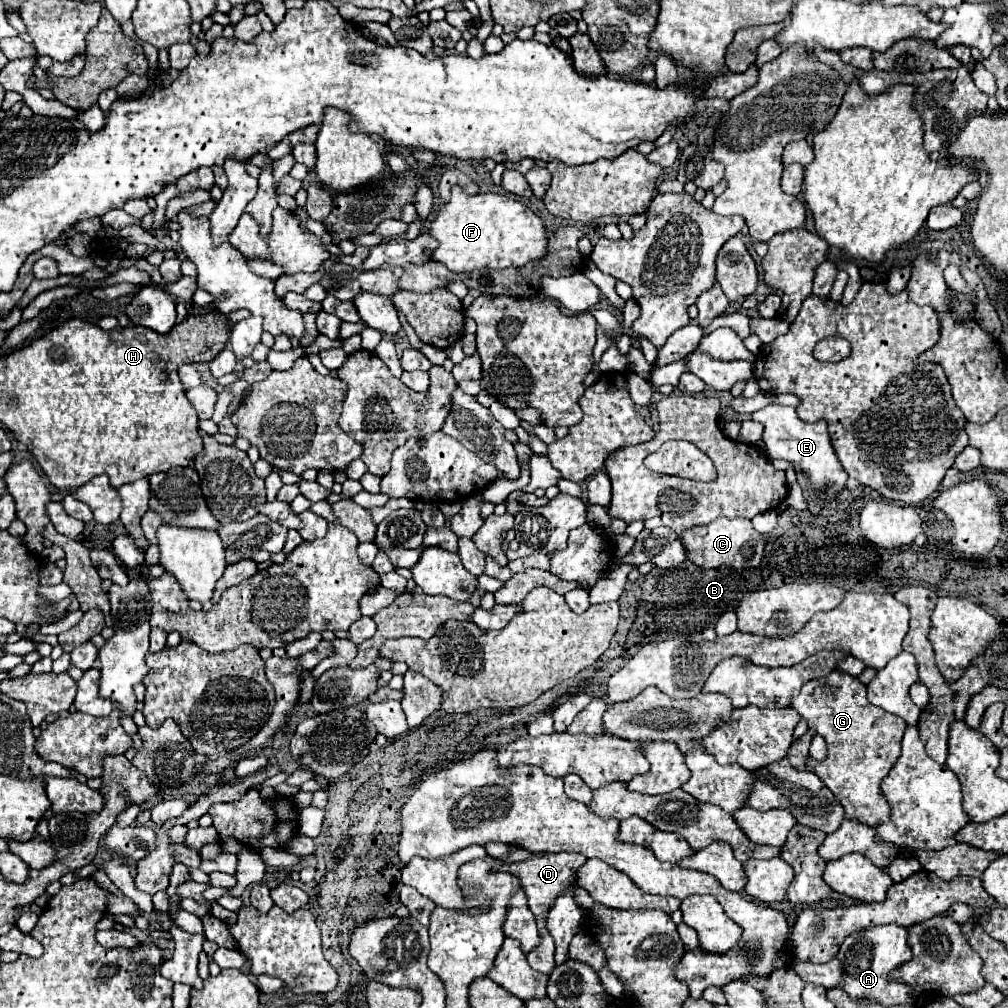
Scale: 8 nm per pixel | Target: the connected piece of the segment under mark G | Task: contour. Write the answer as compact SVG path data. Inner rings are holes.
M835 670L827 678L807 682L799 696L793 698L791 706L809 722L809 728L815 728L827 742L827 760L817 762L809 758L807 770L817 774L823 784L829 786L845 808L845 818L855 818L871 828L879 826L879 822L887 822L891 810L879 786L901 754L901 738L907 722L879 706L873 706L867 700L865 686L855 676Z

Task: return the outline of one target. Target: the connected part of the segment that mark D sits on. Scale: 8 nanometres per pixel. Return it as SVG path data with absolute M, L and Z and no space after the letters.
M559 852L559 854L533 854L531 858L523 860L523 862L513 862L507 864L507 872L515 874L521 880L523 890L527 892L527 900L529 900L529 910L535 916L543 916L551 910L553 902L557 896L561 896L567 888L571 888L577 880L577 872L579 868L587 862L587 858L583 854L569 854L569 852Z

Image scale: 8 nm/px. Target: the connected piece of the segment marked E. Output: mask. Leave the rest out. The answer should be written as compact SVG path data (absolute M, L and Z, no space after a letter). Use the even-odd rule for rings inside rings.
M767 406L765 410L754 412L752 420L761 422L765 426L763 442L767 446L767 450L773 450L773 452L767 452L767 456L769 458L783 458L783 460L791 462L797 470L801 470L807 476L809 486L815 490L815 494L823 496L823 506L833 502L839 496L839 492L847 486L847 472L843 470L843 466L841 466L841 462L831 446L827 422L819 420L819 422L807 424L807 422L797 418L795 408L791 408L791 406L773 406L773 408ZM831 488L835 488L835 494L821 492L821 490L831 490Z

